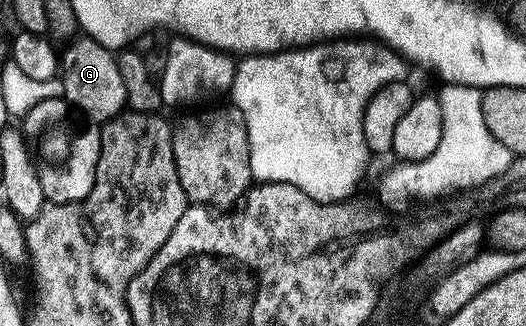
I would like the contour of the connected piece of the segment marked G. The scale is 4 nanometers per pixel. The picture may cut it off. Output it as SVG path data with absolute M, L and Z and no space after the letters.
M77 35L59 53L59 80L63 83L63 97L70 106L86 113L93 123L104 123L116 117L126 108L123 75L119 75L119 63L114 50L100 45L88 35Z

